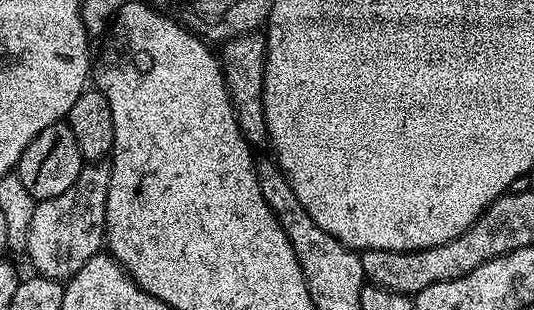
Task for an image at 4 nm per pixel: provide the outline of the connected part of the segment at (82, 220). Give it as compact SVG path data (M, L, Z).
M106 160L84 164L77 183L53 199L38 202L29 222L25 254L40 277L51 277L54 281L70 281L93 255L101 252L105 245L107 228L107 196L111 182L111 166Z

